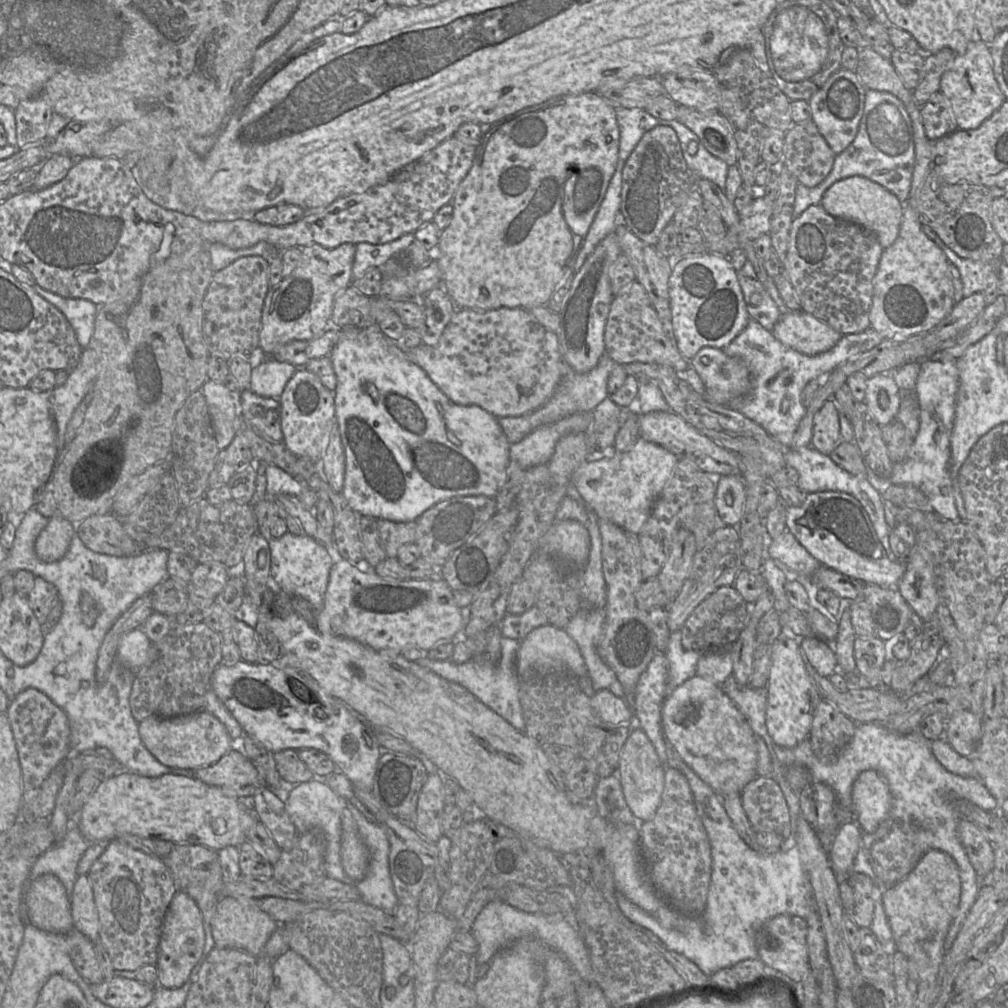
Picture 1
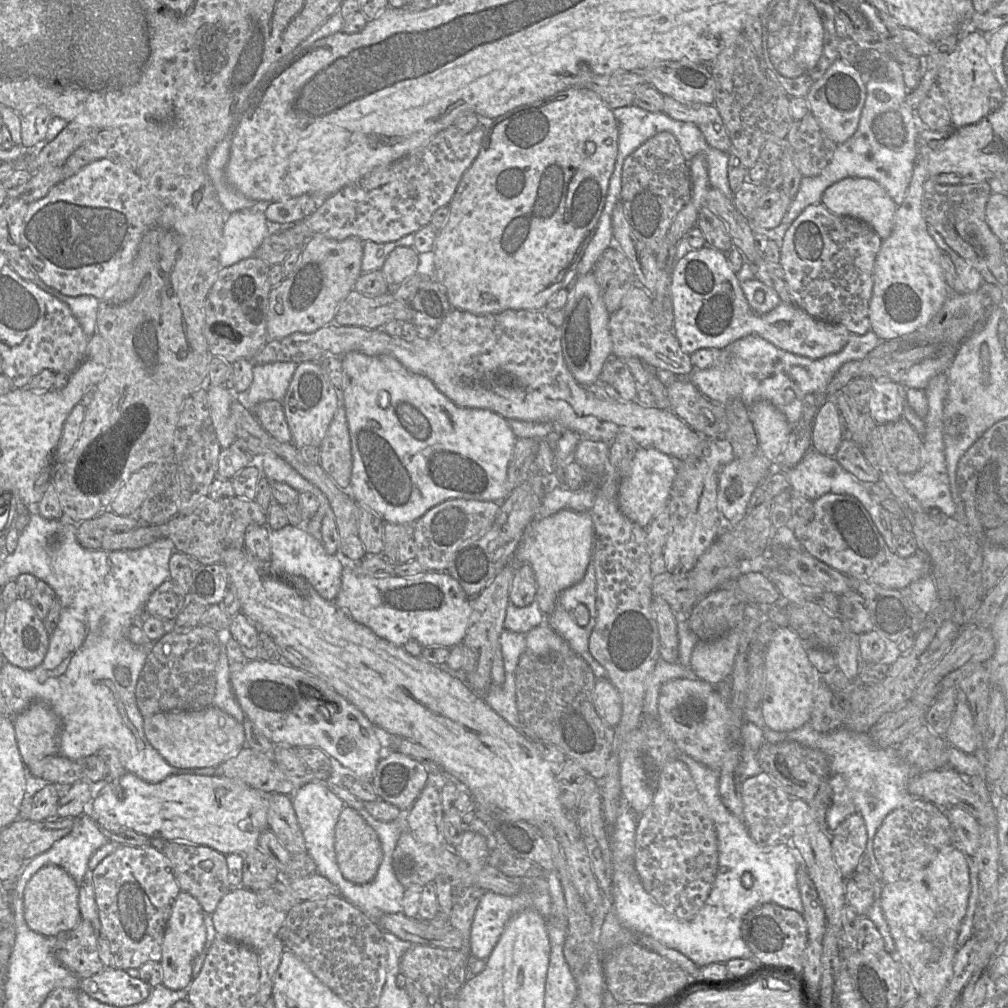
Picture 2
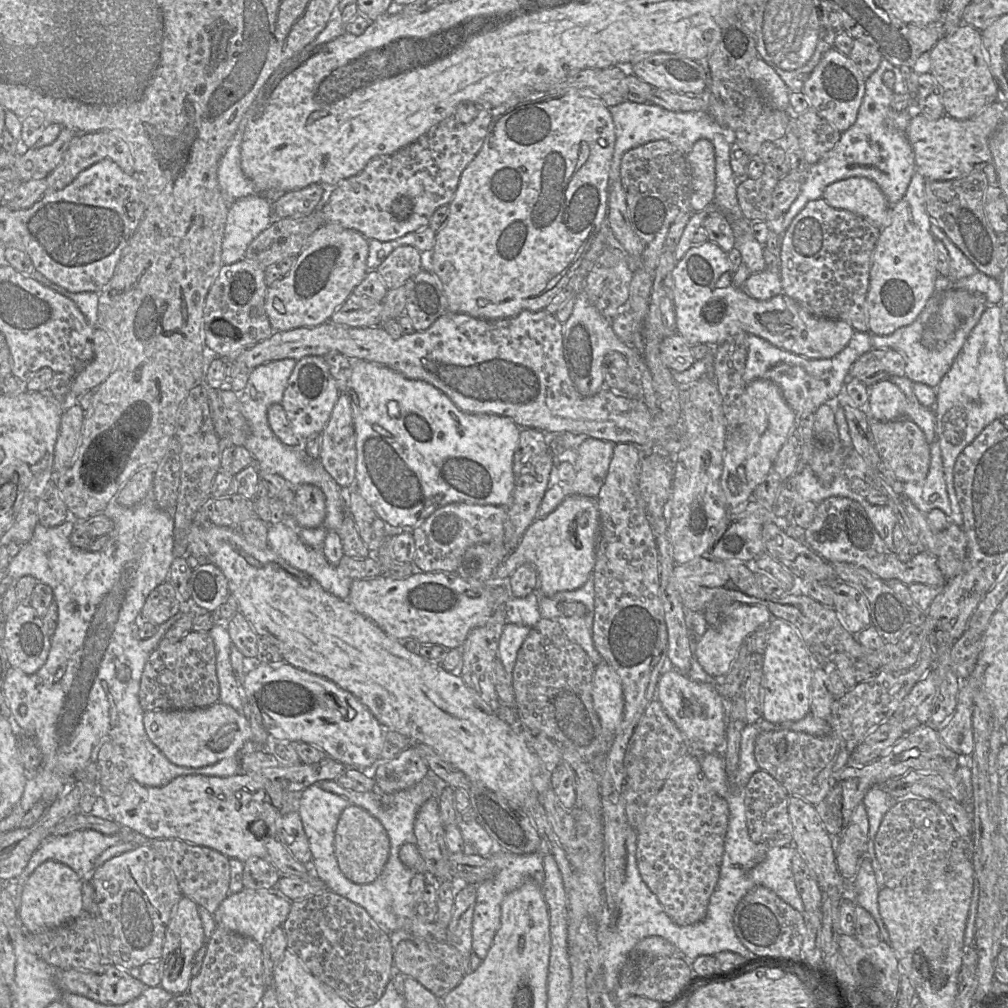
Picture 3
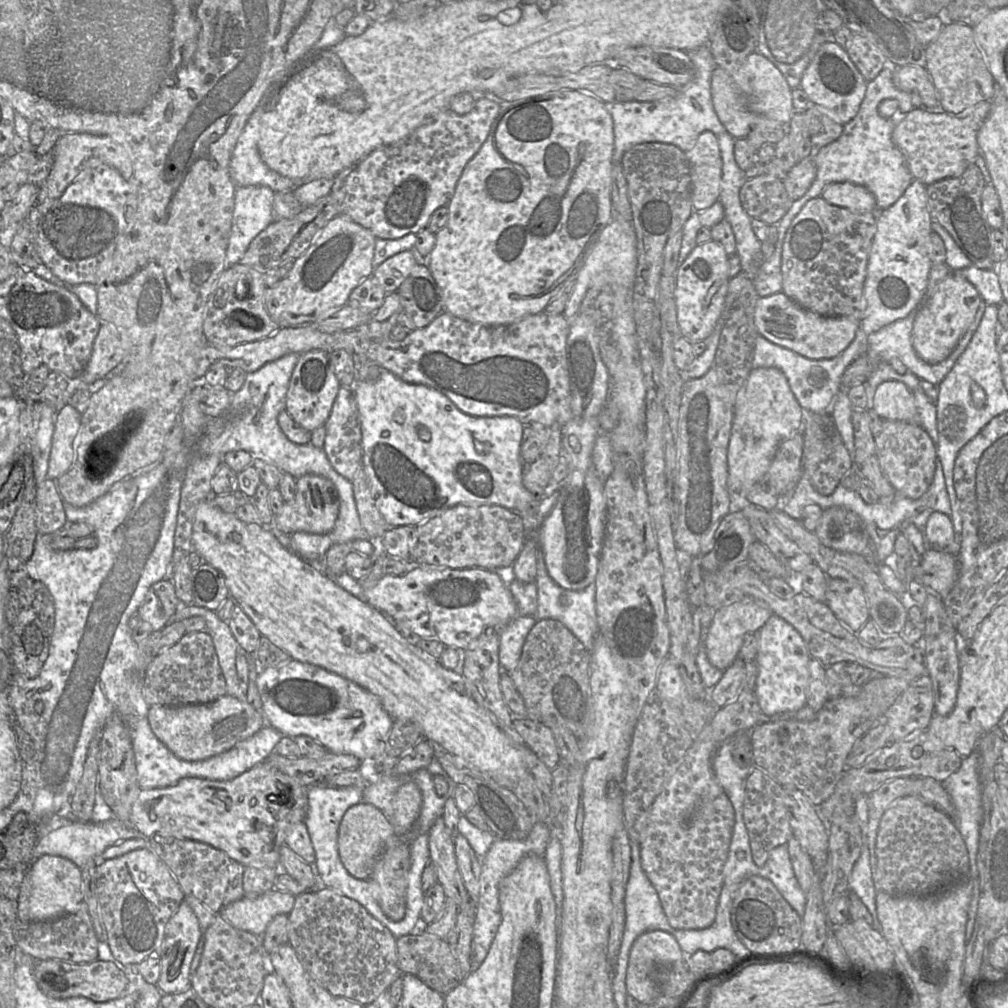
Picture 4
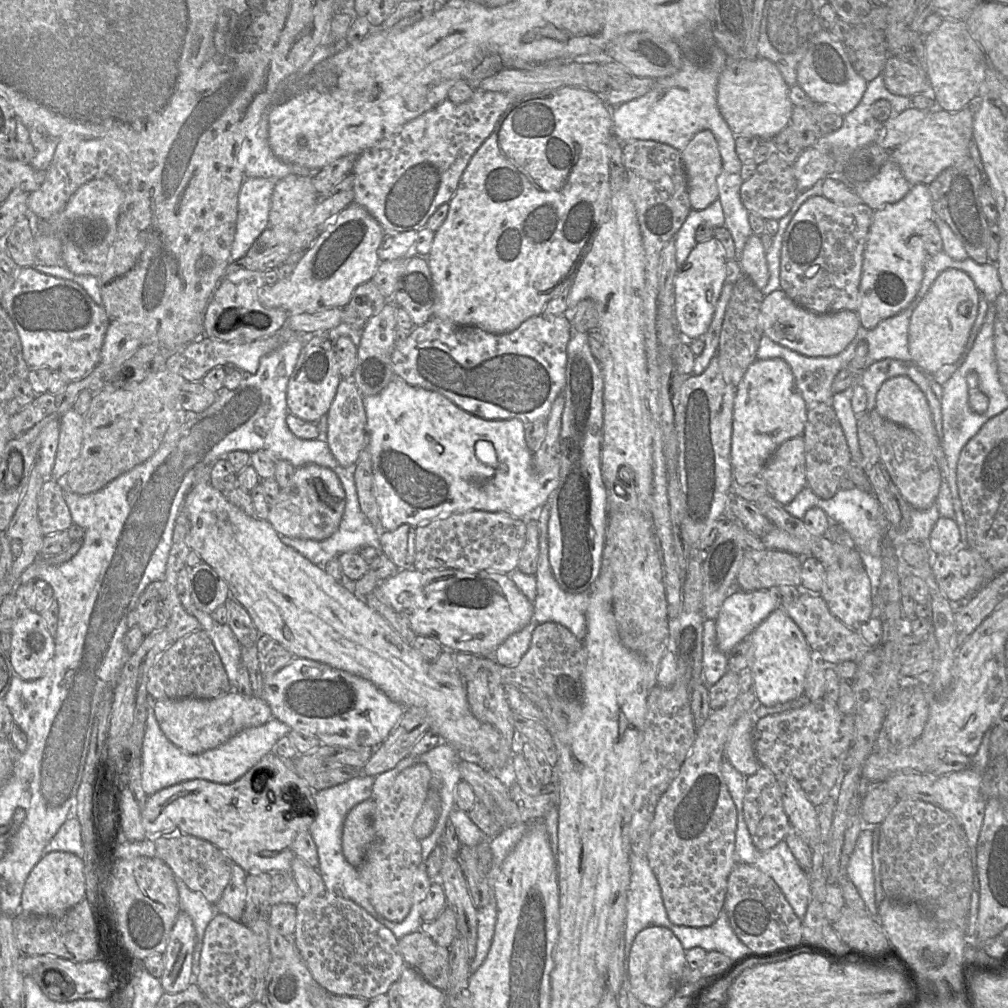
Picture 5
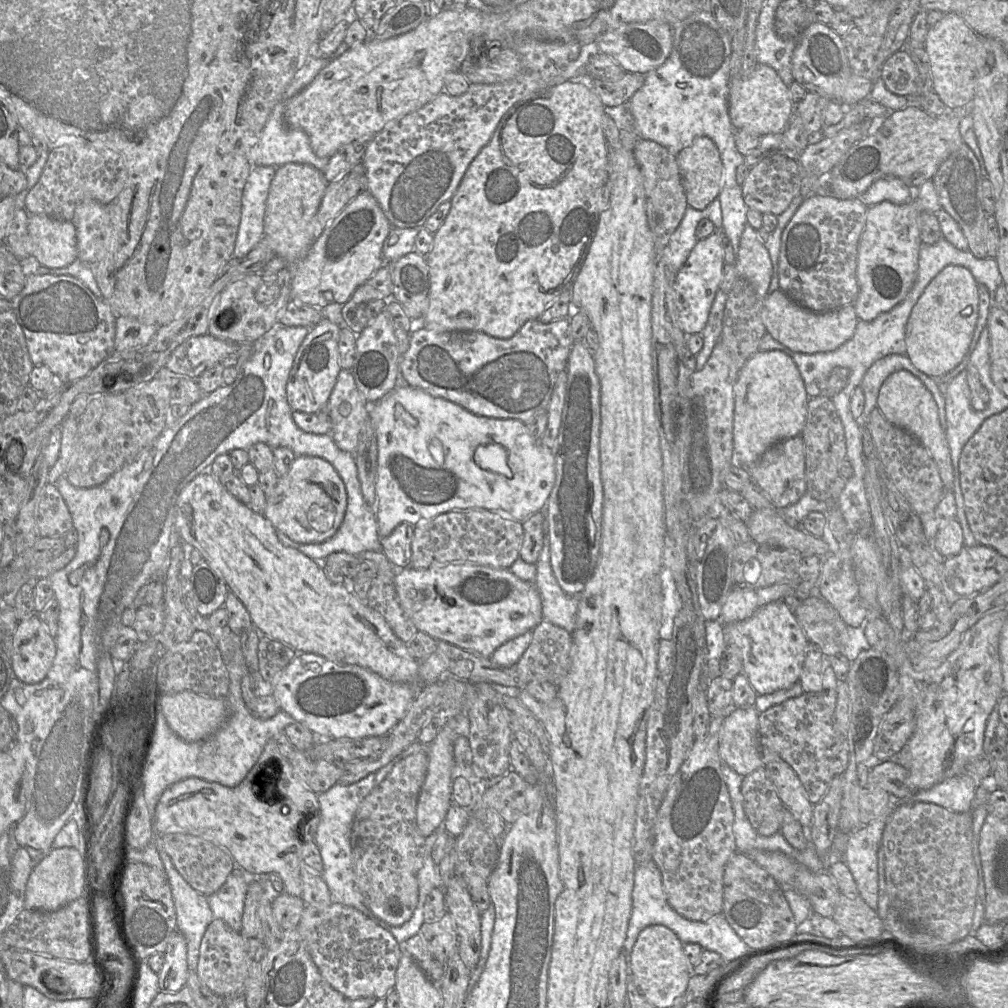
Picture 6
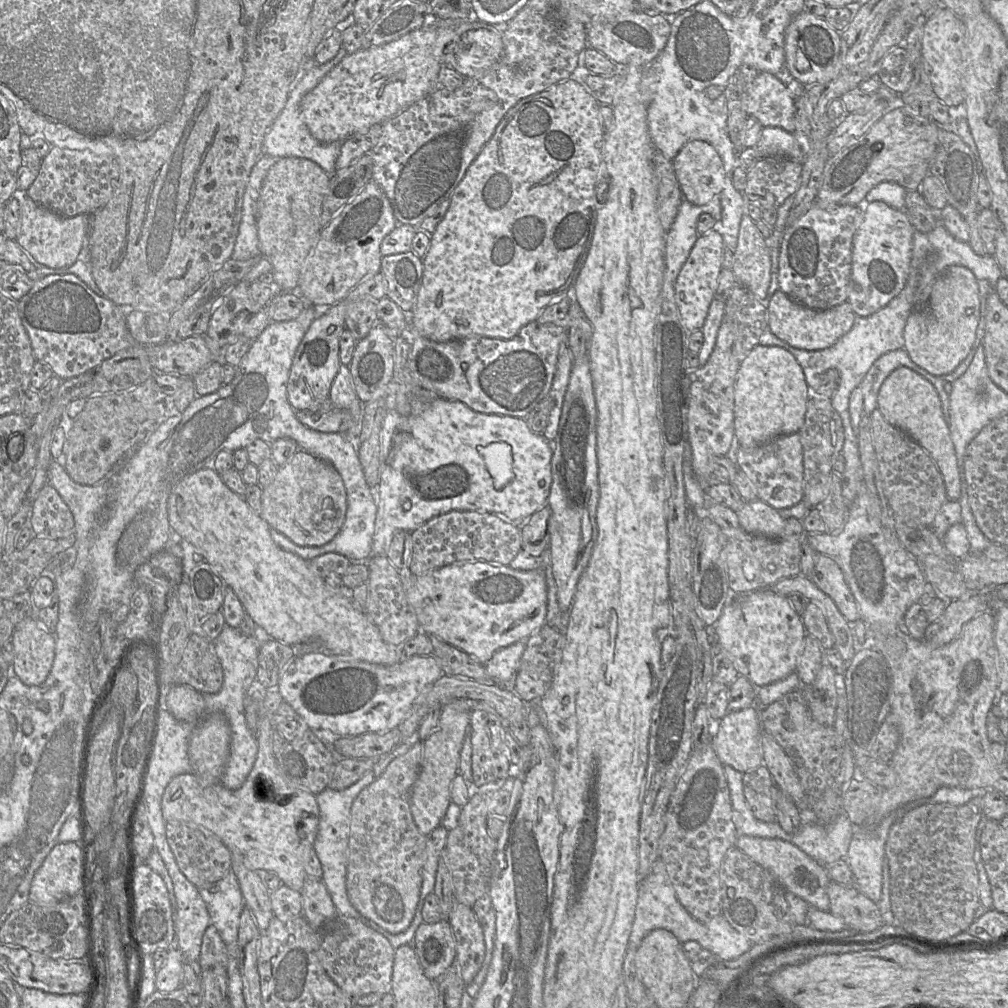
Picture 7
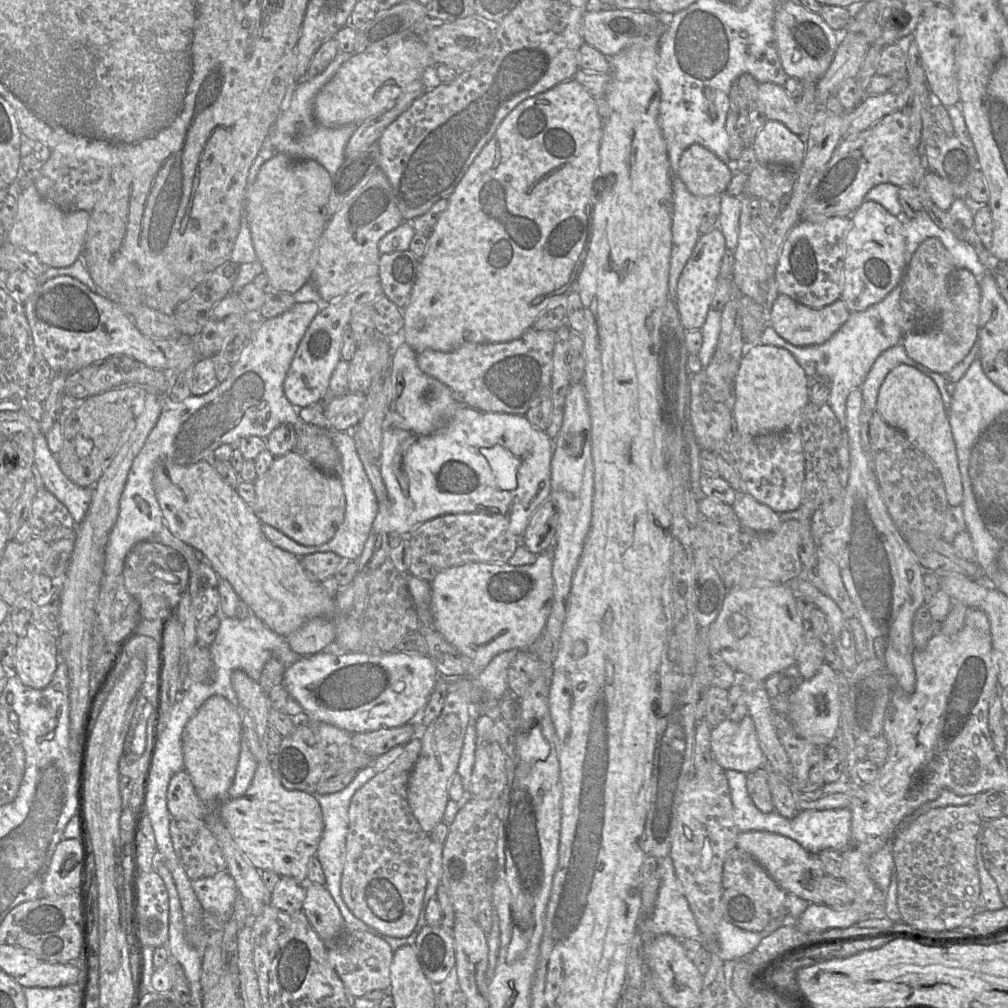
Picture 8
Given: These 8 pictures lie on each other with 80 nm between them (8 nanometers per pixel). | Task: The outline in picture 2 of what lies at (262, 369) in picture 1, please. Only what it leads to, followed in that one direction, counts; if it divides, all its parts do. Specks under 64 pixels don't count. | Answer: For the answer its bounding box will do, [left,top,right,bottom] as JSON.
[235,362,297,411]

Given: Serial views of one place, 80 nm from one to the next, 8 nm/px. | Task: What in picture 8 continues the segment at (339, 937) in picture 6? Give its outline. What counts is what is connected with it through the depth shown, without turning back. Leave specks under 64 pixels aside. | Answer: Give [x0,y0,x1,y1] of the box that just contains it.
[327,930,394,998]

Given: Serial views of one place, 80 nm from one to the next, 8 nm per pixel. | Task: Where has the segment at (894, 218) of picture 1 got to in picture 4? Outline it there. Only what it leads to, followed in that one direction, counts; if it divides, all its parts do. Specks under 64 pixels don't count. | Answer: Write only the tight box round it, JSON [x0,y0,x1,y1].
[822,182,876,213]

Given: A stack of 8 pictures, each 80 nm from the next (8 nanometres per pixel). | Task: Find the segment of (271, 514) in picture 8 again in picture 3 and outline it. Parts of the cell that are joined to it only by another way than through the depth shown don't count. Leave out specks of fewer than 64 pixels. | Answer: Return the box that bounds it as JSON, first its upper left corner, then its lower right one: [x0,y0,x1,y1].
[285,484,326,529]

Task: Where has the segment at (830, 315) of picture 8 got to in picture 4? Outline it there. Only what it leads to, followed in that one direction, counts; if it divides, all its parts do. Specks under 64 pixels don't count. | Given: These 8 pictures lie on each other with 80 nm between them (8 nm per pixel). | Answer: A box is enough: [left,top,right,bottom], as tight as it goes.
[754,291,860,360]

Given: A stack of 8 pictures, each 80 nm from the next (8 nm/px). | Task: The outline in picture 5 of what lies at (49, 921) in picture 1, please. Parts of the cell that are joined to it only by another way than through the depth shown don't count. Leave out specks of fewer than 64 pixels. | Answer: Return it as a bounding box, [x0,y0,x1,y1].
[20,851,85,916]

